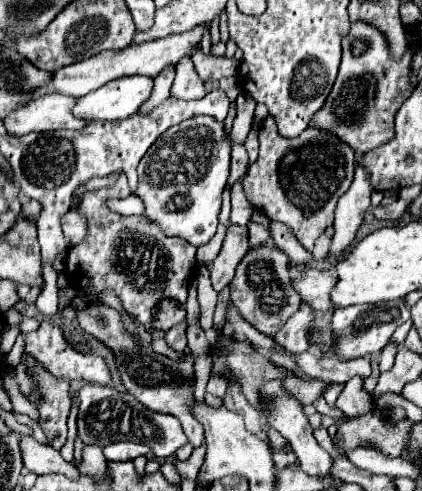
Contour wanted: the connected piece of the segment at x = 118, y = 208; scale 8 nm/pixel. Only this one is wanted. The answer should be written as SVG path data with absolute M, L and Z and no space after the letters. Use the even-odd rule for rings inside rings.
M128 196L128 198L124 198L124 200L112 200L112 206L108 206L110 210L114 210L114 212L118 212L118 214L130 214L130 216L134 216L134 214L142 214L144 212L144 206L140 204L142 200L140 198L136 198L136 196Z

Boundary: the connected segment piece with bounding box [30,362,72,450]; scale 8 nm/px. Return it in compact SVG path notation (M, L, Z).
M38 362L30 366L32 380L38 382L38 392L44 396L38 404L40 412L40 428L50 440L50 446L60 450L66 442L66 420L72 408L70 400L70 382L62 382L48 374Z

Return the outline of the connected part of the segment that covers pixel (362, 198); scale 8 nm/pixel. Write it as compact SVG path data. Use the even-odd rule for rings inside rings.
M356 166L356 174L352 180L352 186L348 192L340 198L336 208L336 220L334 220L334 240L330 254L342 256L342 252L348 248L348 244L354 240L366 210L370 208L370 194L372 186L368 186L368 174Z

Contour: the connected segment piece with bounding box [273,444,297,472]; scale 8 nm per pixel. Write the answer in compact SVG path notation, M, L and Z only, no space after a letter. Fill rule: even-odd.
M289 444L285 446L284 450L273 453L273 461L277 472L295 463L296 460L297 457Z

